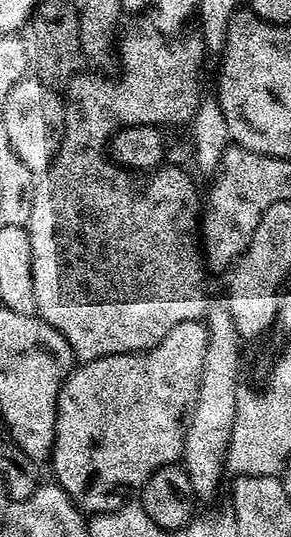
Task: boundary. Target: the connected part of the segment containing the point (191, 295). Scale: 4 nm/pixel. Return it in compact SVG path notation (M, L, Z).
M157 34L158 36L130 36L126 41L123 39L120 44L120 52L122 48L122 77L119 80L109 80L106 76L97 76L94 72L89 70L83 71L81 74L74 77L68 85L70 91L70 100L65 101L66 106L66 136L62 140L62 149L59 150L58 155L54 157L54 163L50 165L48 171L45 173L44 179L38 184L38 193L34 199L34 206L32 208L32 218L28 225L28 231L32 238L32 276L34 278L34 285L36 286L36 302L38 303L37 315L41 316L43 320L47 320L52 326L56 326L56 330L60 330L60 334L64 334L64 338L68 338L68 342L74 348L74 355L79 361L85 362L87 360L95 360L96 358L108 358L116 354L128 354L129 352L144 352L154 348L162 339L169 334L169 332L176 326L180 326L182 322L192 322L193 320L201 321L208 311L208 299L206 300L206 276L208 277L208 269L205 265L205 257L202 251L199 237L194 237L193 240L158 240L158 232L162 232L162 228L166 228L166 212L142 212L142 192L136 190L130 193L130 176L131 173L122 165L114 163L111 153L108 151L108 145L111 143L112 137L121 128L131 128L137 124L153 124L155 126L167 126L166 124L185 124L189 125L191 121L198 115L200 96L198 96L198 75L202 72L202 56L204 57L203 42L197 35L186 36L183 40L174 40L178 38L167 38L165 35Z

